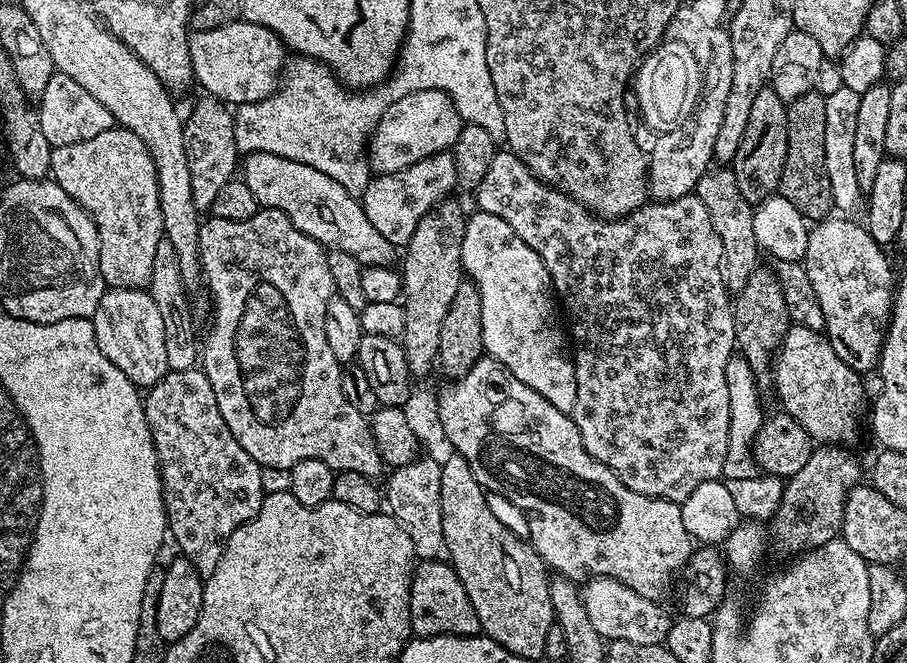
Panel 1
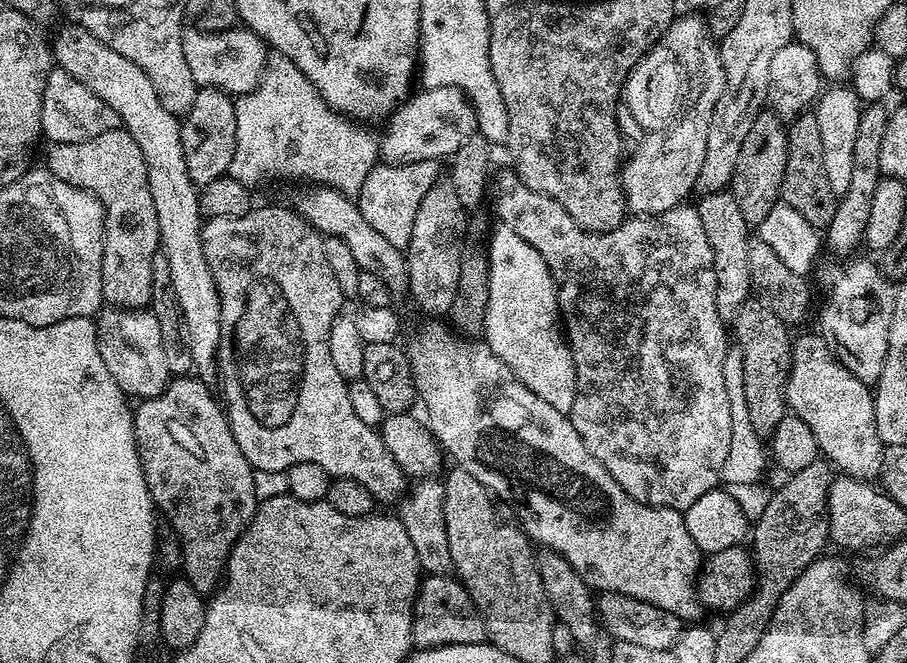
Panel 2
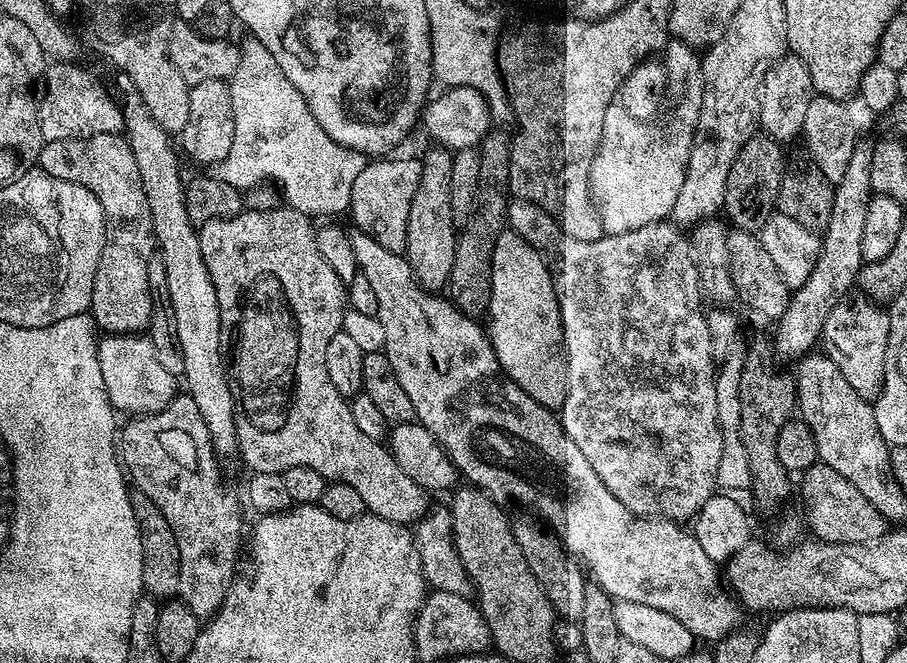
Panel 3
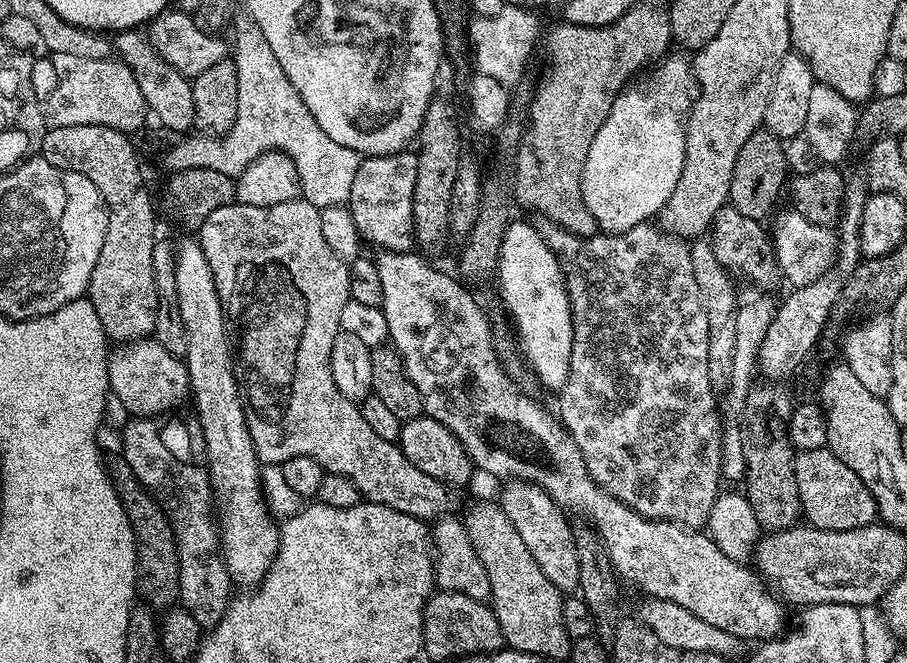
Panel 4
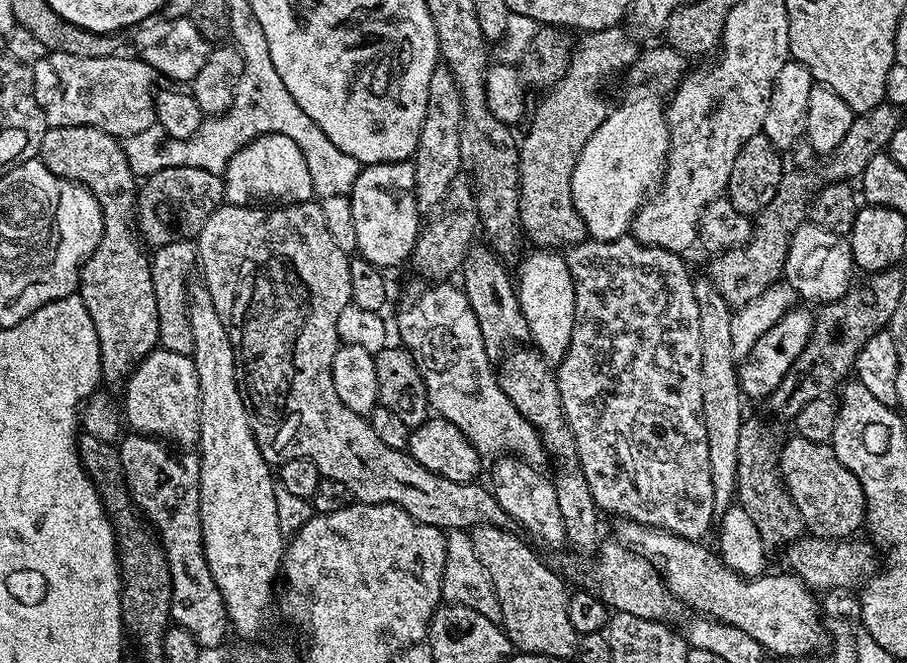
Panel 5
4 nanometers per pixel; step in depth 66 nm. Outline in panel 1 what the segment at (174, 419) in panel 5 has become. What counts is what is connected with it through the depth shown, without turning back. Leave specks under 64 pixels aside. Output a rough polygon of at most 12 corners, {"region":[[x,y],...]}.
{"region":[[108,288],[98,350],[141,390],[170,370],[166,326],[143,288]]}

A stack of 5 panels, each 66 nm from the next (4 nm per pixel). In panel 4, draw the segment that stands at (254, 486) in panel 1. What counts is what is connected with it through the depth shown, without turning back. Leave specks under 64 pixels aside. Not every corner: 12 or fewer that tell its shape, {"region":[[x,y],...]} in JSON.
{"region":[[132,418],[122,455],[176,539],[179,603],[222,622],[224,564],[208,465],[180,420]]}

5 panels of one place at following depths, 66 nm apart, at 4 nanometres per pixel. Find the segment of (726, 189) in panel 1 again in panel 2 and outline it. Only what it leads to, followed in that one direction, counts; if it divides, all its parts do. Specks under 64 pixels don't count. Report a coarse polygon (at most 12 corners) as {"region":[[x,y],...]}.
{"region":[[731,191],[698,211],[726,321],[750,299],[750,226]]}

